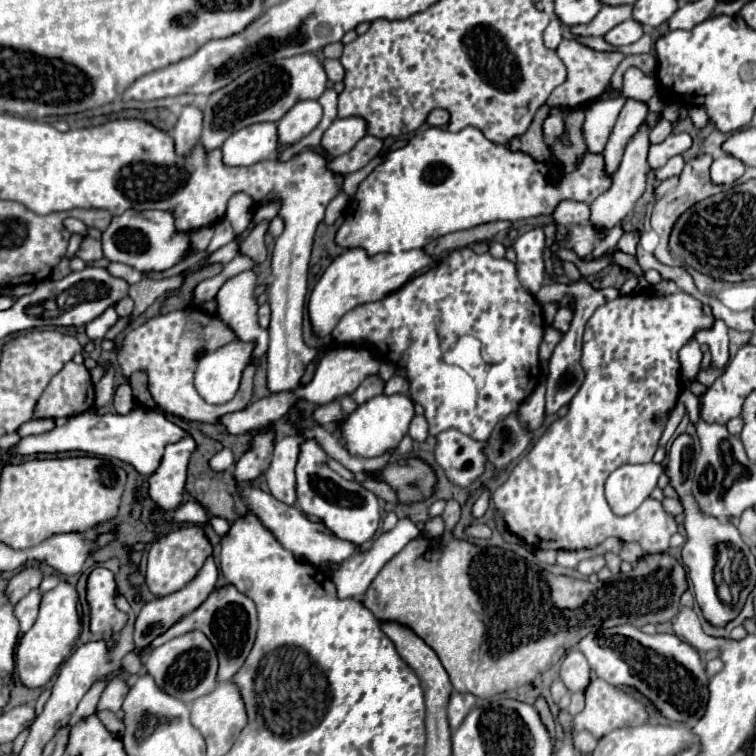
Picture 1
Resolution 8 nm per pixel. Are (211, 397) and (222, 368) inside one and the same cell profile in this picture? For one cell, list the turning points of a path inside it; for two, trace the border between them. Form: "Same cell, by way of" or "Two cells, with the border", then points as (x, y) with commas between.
Same cell, by way of (218, 383)

